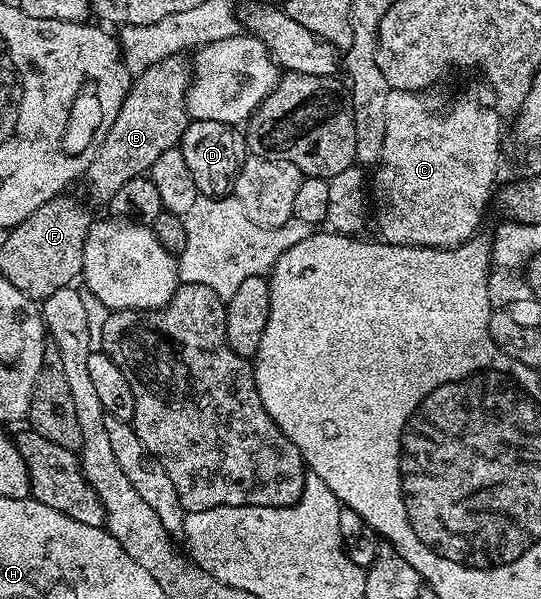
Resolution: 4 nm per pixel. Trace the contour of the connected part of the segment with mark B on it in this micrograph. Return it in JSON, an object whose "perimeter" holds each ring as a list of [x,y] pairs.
{"perimeter":[[[175,56],[152,64],[131,81],[124,104],[112,128],[98,143],[94,158],[86,168],[84,182],[90,185],[94,198],[102,204],[109,203],[120,188],[133,178],[143,177],[156,164],[164,152],[175,149],[181,143],[188,124],[192,121],[186,113],[188,89],[188,62],[185,57]]]}

